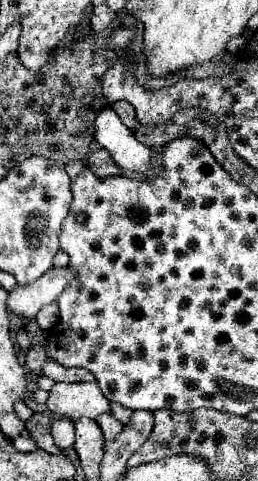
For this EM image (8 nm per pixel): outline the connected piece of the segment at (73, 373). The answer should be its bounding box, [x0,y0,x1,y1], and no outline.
[42,360,94,382]

